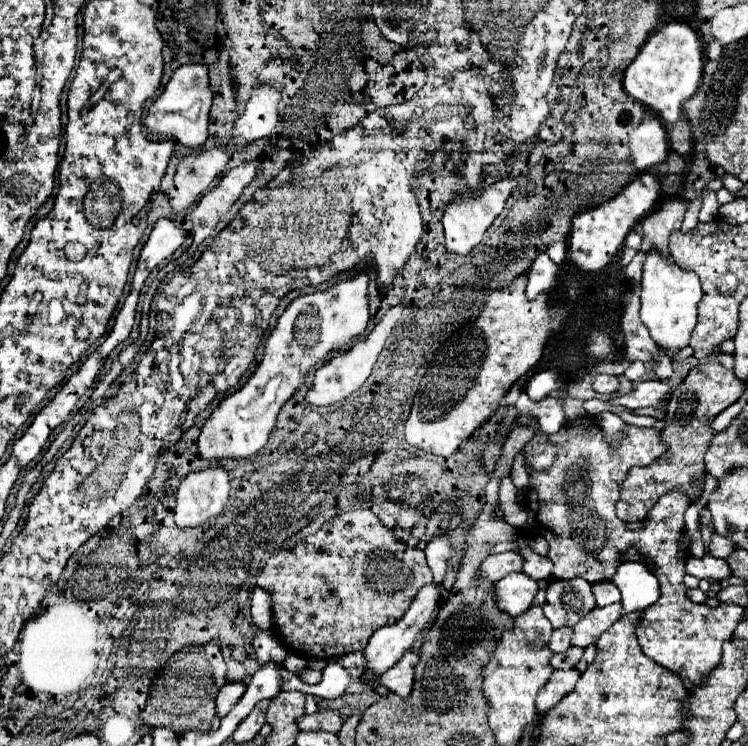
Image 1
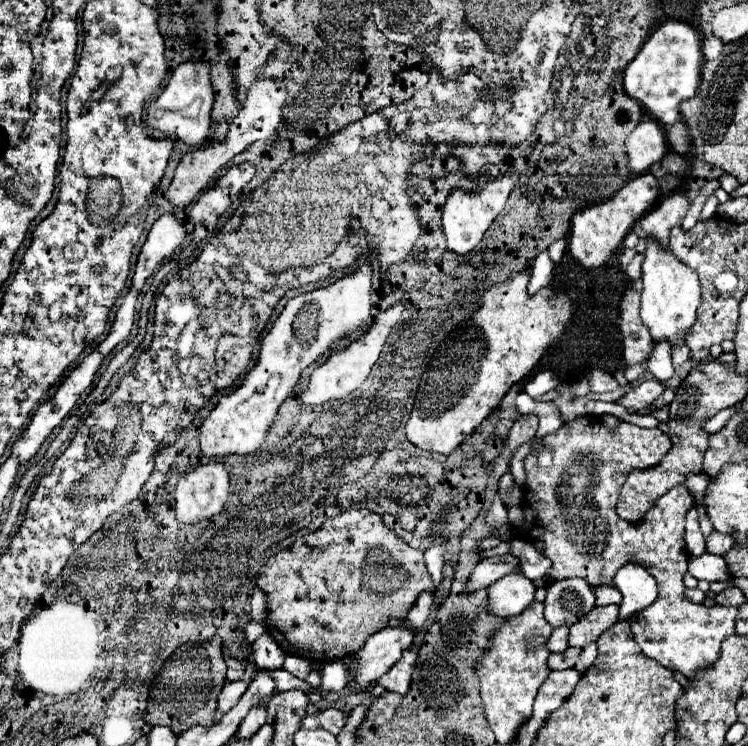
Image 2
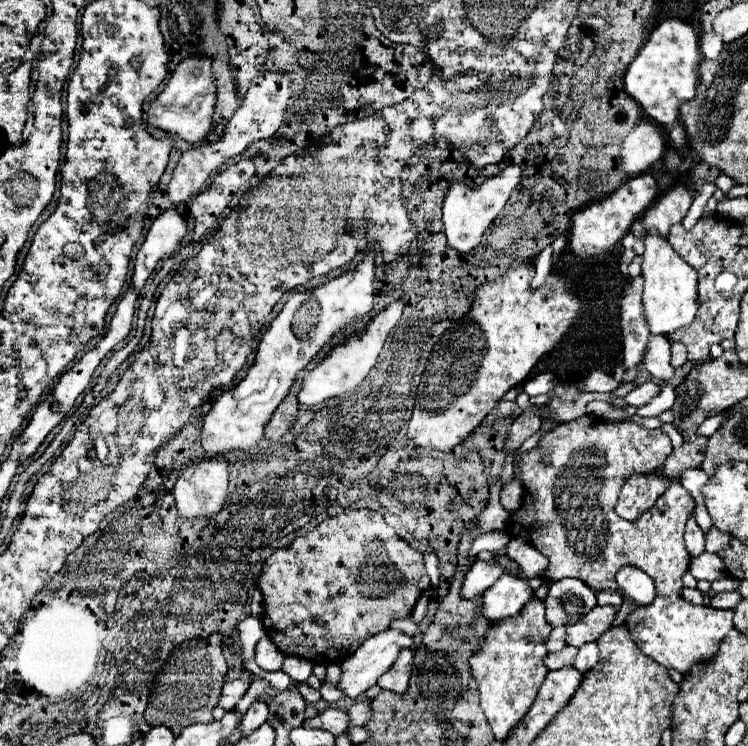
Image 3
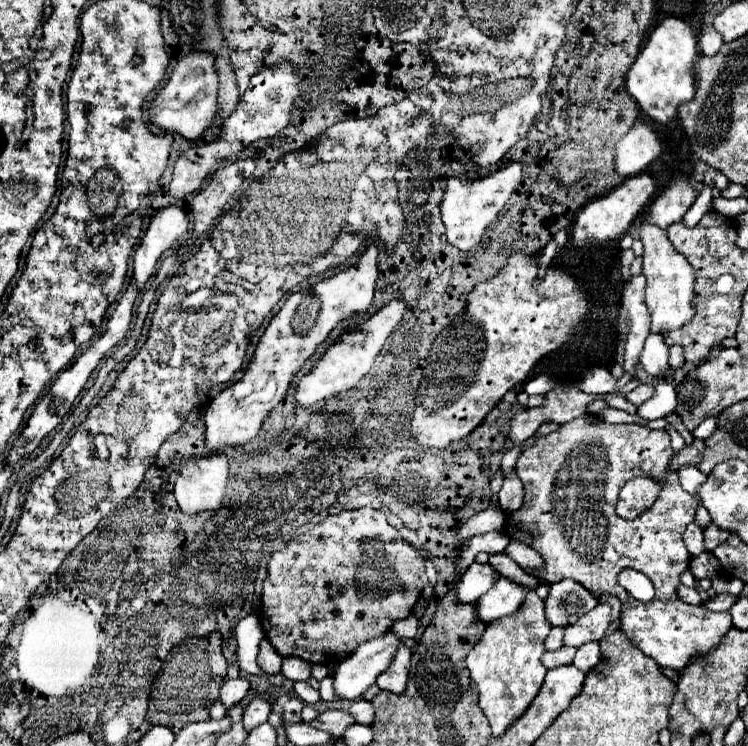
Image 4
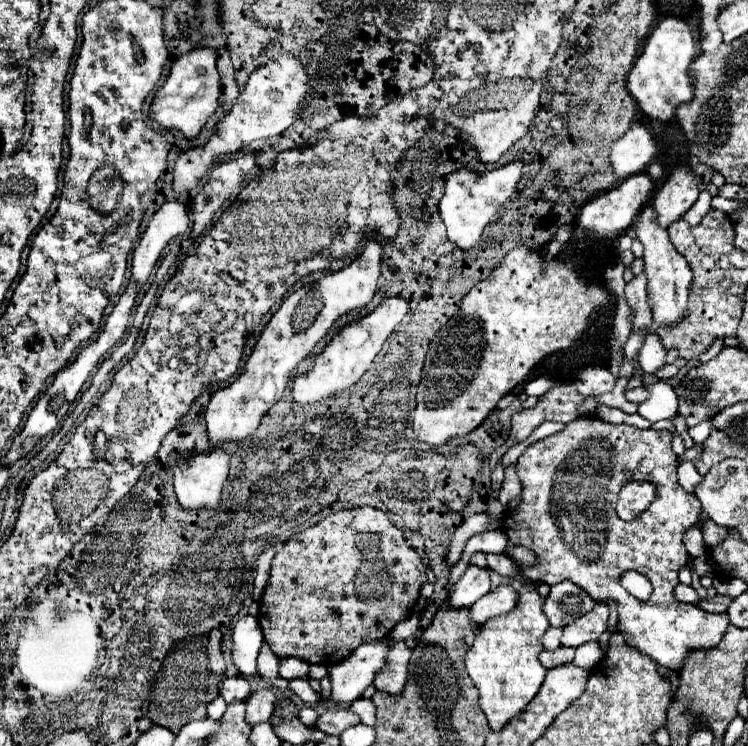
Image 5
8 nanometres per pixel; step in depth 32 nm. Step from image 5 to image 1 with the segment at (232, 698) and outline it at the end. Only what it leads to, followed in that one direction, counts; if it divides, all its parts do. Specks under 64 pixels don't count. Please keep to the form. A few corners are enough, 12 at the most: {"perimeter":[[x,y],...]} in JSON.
{"perimeter":[[228,682],[216,696],[216,714],[224,718],[240,700],[244,682]]}

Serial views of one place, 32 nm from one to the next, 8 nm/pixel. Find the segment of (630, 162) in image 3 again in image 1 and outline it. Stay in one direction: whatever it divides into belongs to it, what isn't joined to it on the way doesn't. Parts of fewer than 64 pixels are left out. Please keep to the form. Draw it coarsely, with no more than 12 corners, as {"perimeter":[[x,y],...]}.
{"perimeter":[[660,118],[644,120],[630,136],[632,160],[646,170],[668,158]]}

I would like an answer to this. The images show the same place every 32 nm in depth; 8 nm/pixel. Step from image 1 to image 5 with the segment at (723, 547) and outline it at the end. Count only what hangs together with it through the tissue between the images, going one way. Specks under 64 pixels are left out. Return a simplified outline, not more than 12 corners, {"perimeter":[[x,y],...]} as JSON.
{"perimeter":[[702,524],[706,546],[714,548],[728,536],[726,528],[712,524]]}

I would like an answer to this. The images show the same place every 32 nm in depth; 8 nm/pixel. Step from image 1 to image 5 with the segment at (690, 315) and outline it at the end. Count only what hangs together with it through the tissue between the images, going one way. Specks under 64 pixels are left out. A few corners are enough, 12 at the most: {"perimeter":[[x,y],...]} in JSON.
{"perimeter":[[646,206],[644,244],[652,328],[688,318],[692,268]]}

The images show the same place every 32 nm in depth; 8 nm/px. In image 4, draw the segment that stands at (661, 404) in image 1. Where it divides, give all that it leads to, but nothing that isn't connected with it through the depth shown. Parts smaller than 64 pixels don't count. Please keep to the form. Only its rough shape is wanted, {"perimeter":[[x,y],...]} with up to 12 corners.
{"perimeter":[[640,384],[626,394],[634,406],[642,406],[654,394],[654,384]]}

